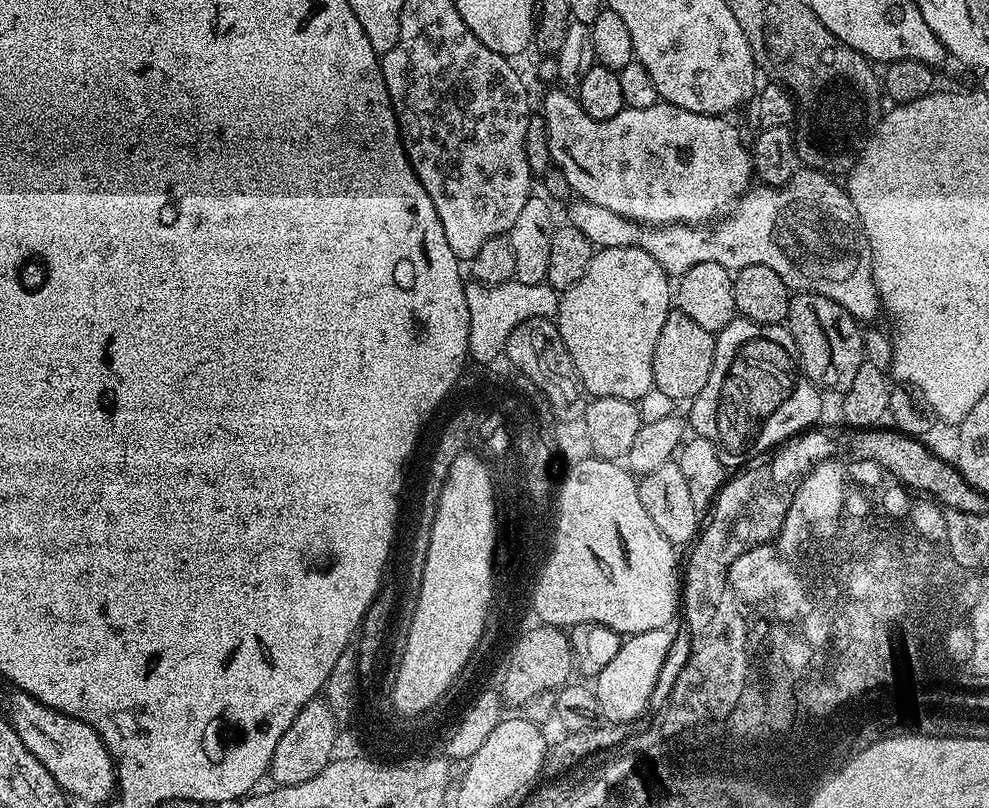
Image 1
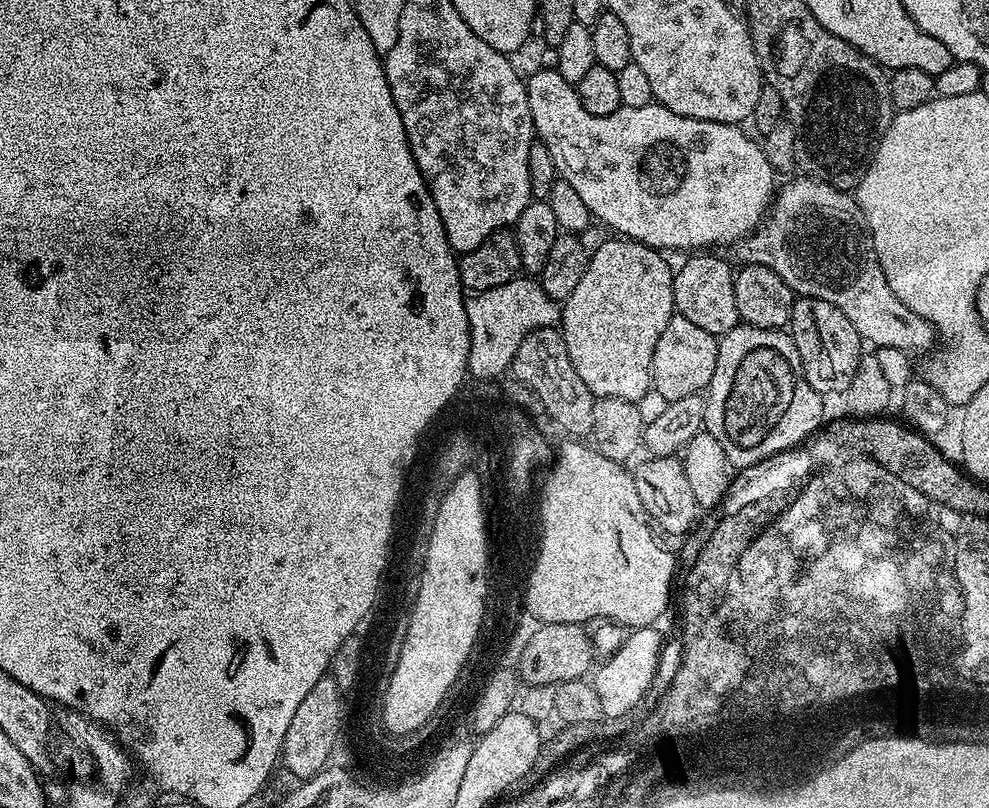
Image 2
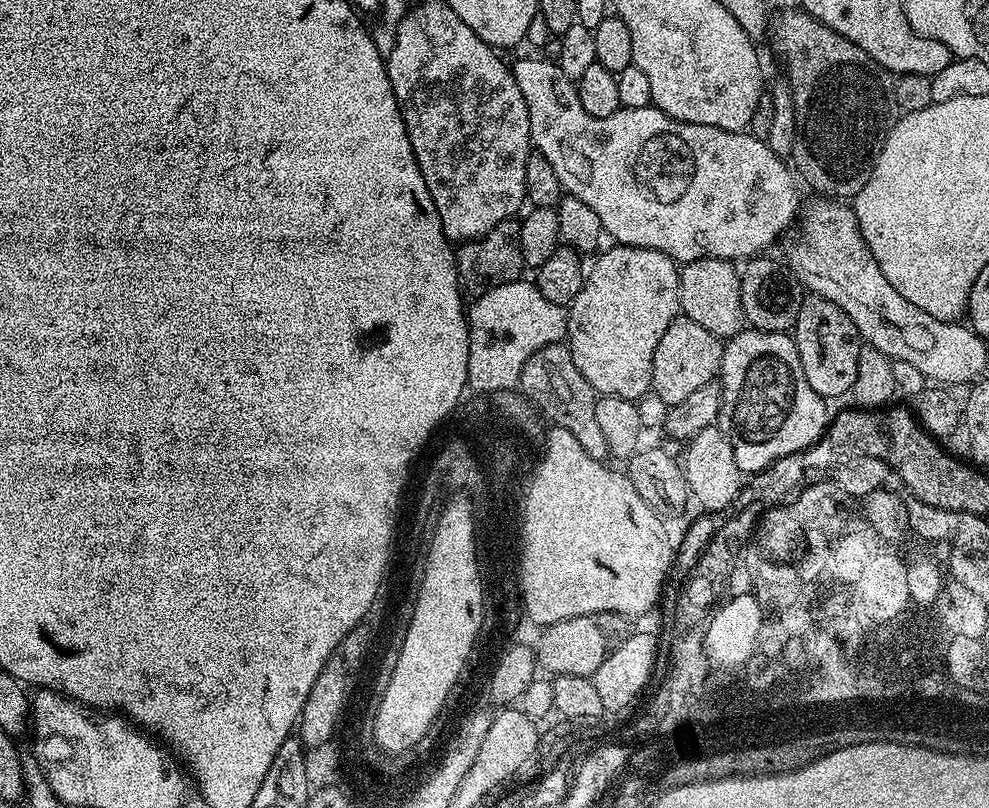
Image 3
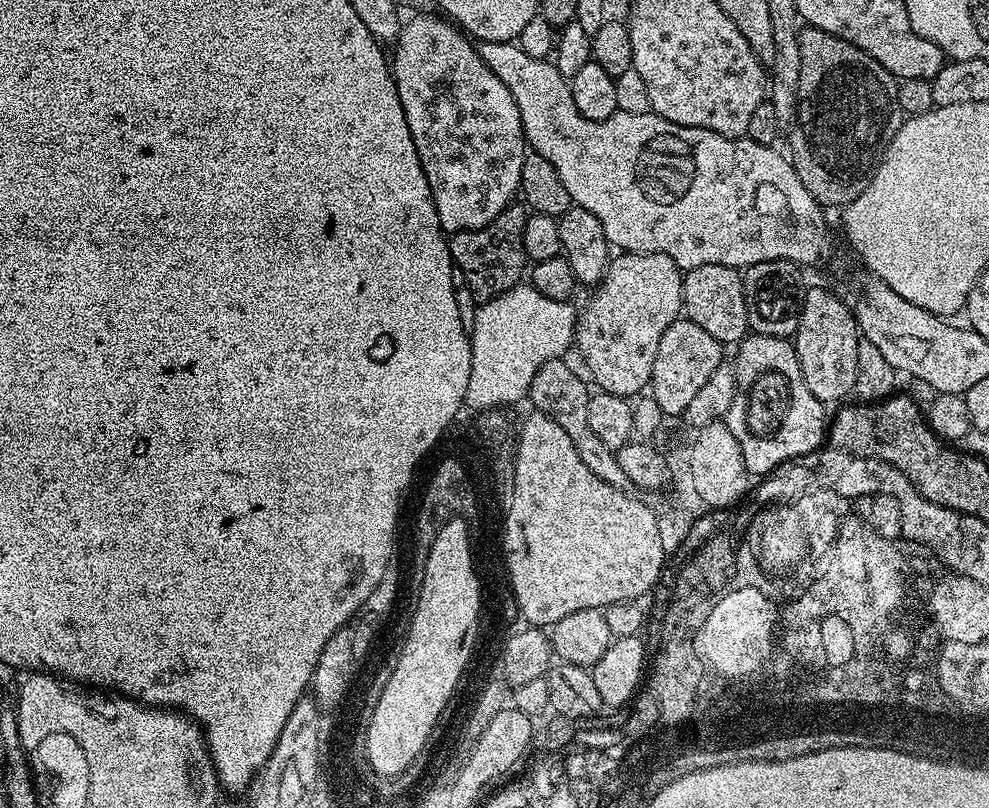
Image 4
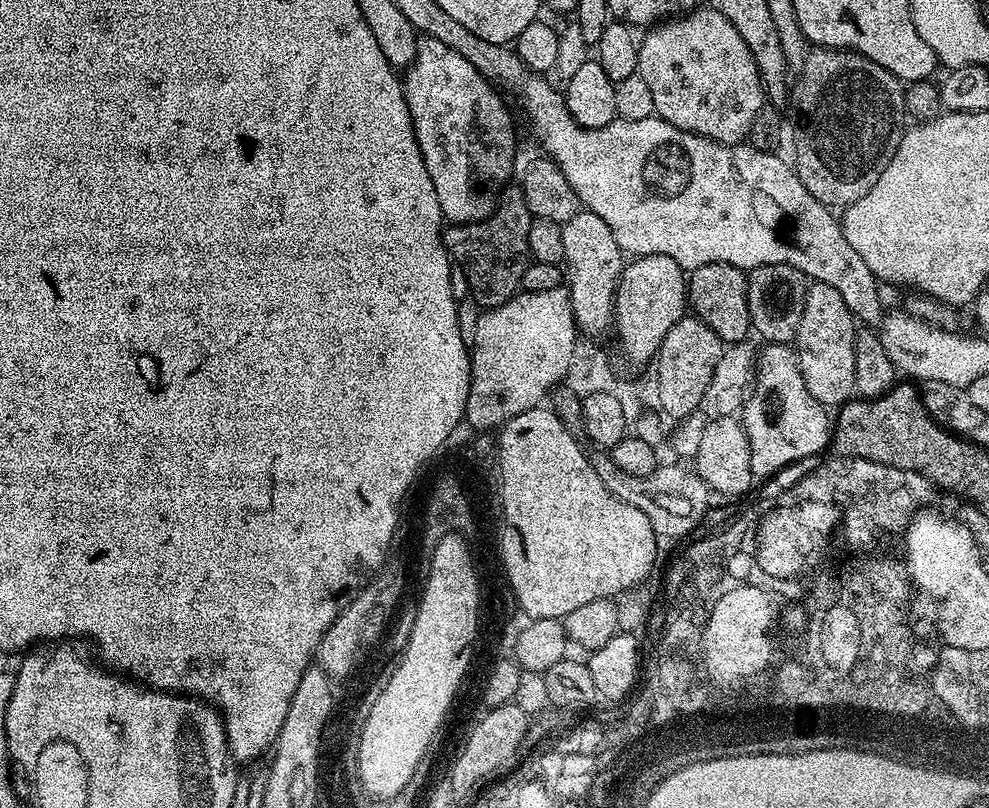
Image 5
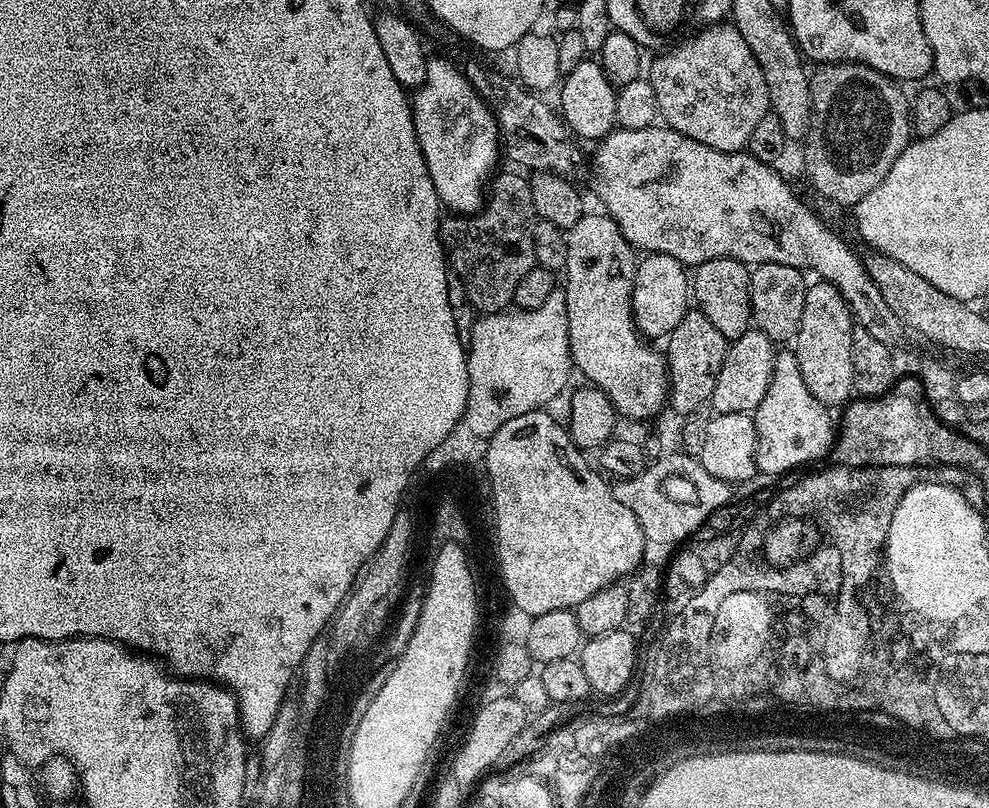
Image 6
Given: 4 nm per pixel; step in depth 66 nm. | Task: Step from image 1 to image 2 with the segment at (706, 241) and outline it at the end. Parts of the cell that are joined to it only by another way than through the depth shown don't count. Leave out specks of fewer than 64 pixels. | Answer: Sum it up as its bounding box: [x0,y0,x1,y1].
[734,179,938,354]

